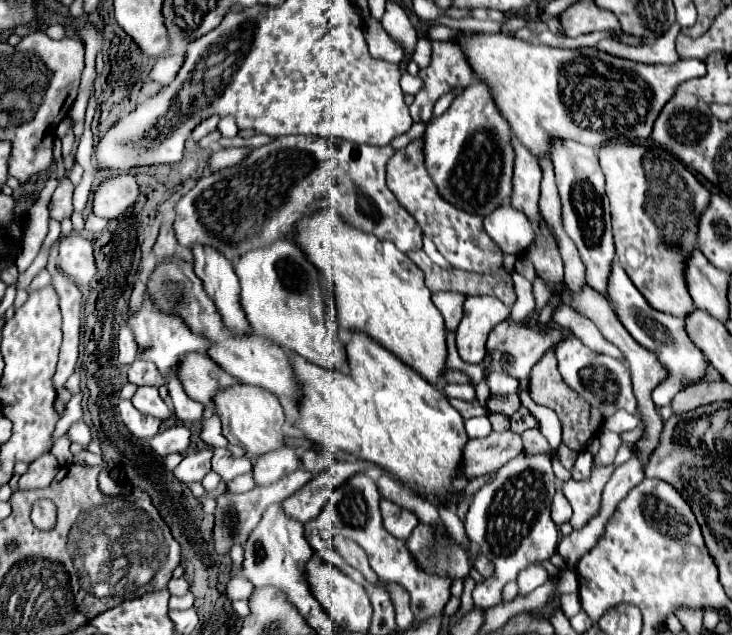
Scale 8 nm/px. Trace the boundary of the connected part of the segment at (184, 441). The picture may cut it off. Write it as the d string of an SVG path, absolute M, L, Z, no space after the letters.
M174 426L174 428L168 428L160 434L156 434L148 442L158 456L166 456L172 452L184 454L190 446L190 430L186 426Z

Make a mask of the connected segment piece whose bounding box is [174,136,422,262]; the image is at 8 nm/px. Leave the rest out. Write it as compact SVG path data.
M302 136L276 138L266 146L254 148L250 156L238 166L200 178L200 182L176 202L174 206L176 240L180 246L190 246L194 242L212 246L234 262L242 254L246 254L246 250L290 236L294 224L302 216L320 208L332 208L338 214L344 214L344 218L352 226L376 234L380 240L394 242L396 248L402 252L422 250L420 226L406 210L402 210L402 206L398 206L398 200L394 198L394 194L390 194L386 186L386 164L394 156L394 152L396 150L392 146L380 148L380 146L362 146L356 142L340 142L334 146L326 138L302 138Z

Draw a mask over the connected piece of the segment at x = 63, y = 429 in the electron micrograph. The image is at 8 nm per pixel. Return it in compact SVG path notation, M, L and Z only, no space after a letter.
M80 394L78 396L74 396L70 402L68 402L68 410L64 412L64 416L56 422L56 430L54 430L54 434L52 434L52 442L56 442L58 438L62 438L66 432L68 432L68 428L74 424L74 422L78 422L82 418L82 406L80 406Z

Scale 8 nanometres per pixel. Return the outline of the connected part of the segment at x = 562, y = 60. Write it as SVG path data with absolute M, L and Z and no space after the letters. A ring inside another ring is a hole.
M464 32L452 38L464 52L476 78L488 86L492 100L504 120L510 124L514 136L532 150L534 156L548 154L548 138L560 136L582 142L586 146L602 146L606 140L644 140L650 136L654 120L658 118L662 106L674 94L674 88L690 78L700 78L706 74L706 64L702 60L678 60L674 66L640 66L638 62L626 62L622 58L610 58L596 48L584 50L562 50L542 44L522 42L508 34L492 32Z

